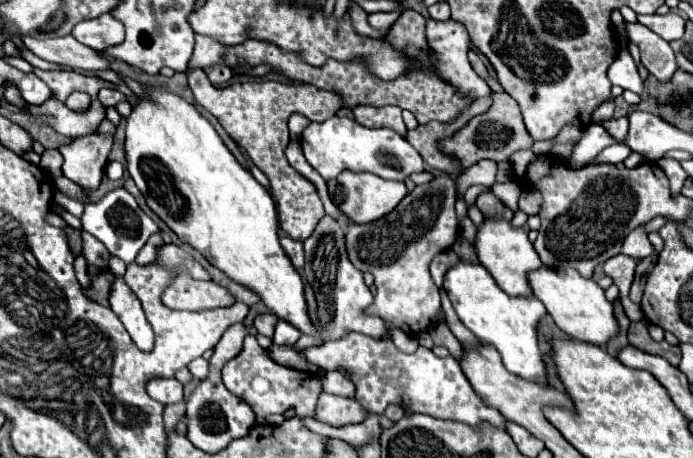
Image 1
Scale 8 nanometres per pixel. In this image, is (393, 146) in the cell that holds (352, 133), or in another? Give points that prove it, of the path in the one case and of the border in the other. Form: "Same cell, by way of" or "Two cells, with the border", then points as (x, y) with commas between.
Same cell, by way of (369, 142)

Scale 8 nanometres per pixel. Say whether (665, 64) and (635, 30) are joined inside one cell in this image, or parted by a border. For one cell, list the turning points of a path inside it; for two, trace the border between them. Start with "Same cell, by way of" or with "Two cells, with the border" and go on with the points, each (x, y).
Same cell, by way of (648, 47)

